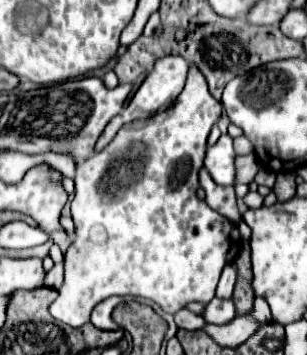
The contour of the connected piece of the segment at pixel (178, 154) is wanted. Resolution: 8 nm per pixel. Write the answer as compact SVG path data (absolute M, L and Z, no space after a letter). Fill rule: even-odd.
M191 66L187 84L173 106L147 120L125 124L103 152L93 154L77 166L75 198L71 202L77 238L65 254L65 282L59 288L57 300L49 306L55 320L69 324L71 328L81 328L89 322L93 308L109 296L147 298L159 304L167 314L177 314L189 302L207 304L215 298L221 270L235 260L241 248L237 226L197 198L207 136L221 118L221 112L221 102L211 96L203 74ZM127 162L137 164L137 168L125 168L123 180L109 182L109 172Z

